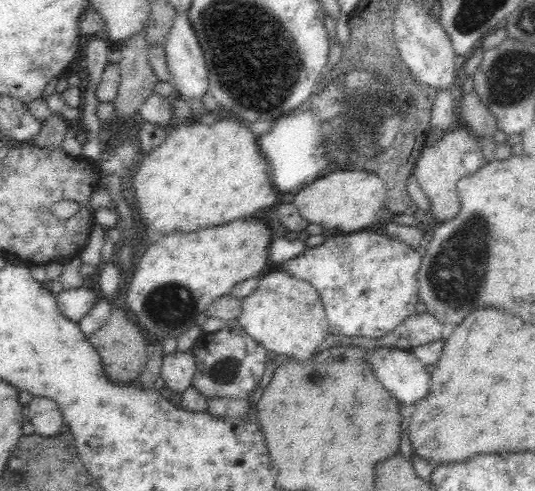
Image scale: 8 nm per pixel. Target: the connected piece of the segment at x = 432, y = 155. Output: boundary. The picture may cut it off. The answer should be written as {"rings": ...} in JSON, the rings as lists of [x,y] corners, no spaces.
{"rings":[[[458,124],[443,134],[441,139],[432,146],[422,148],[412,174],[421,184],[421,189],[429,200],[428,211],[435,221],[444,222],[459,213],[461,202],[456,191],[458,181],[472,173],[477,173],[483,164],[485,164],[485,160],[483,160],[481,148],[479,148],[478,138]]]}

